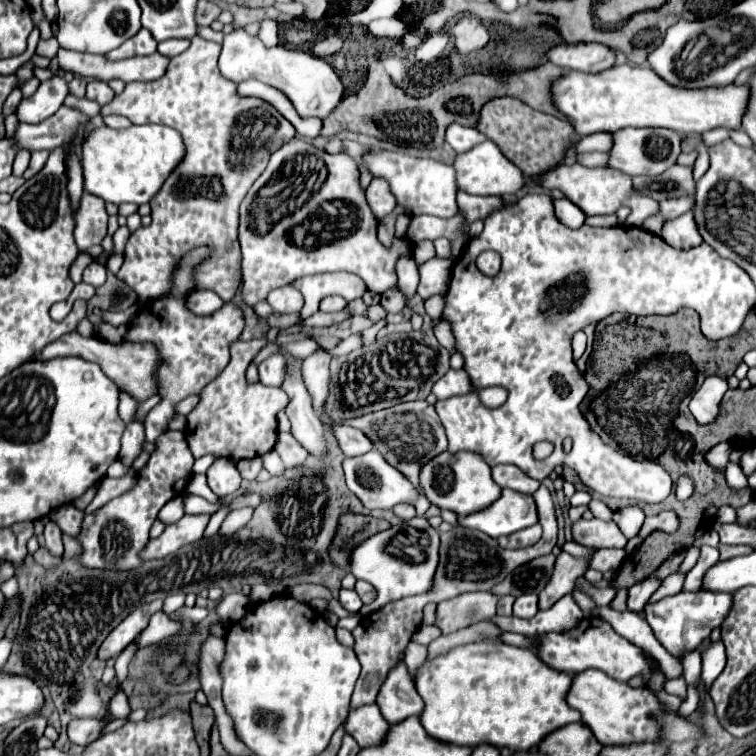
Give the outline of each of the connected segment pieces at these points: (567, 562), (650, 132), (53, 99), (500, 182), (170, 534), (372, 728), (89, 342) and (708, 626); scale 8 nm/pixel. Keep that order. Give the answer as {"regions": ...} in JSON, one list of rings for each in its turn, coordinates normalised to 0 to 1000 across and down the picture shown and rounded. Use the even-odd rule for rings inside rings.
{"regions":[[[[782,728],[782,733],[776,735],[755,735],[750,730],[742,730],[737,735],[737,746],[734,746],[734,757],[731,765],[726,767],[726,775],[721,775],[721,780],[714,783],[712,791],[712,803],[716,807],[729,804],[739,791],[745,791],[747,786],[755,786],[761,780],[761,772],[769,762],[774,762],[774,757],[779,754],[779,743],[787,728]]],[[[827,169],[811,177],[811,193],[806,198],[803,220],[819,225],[829,233],[848,230],[874,230],[896,214],[901,204],[901,185],[893,172],[885,169]]],[[[70,101],[62,108],[54,108],[44,127],[30,130],[25,135],[25,140],[20,146],[22,159],[33,161],[33,164],[52,164],[52,161],[57,161],[60,156],[70,153],[81,143],[89,122],[91,122],[91,114],[78,101]]],[[[642,185],[636,190],[631,190],[626,198],[604,204],[602,214],[602,241],[604,241],[604,251],[618,254],[618,257],[634,257],[634,259],[668,259],[668,257],[679,257],[684,254],[692,243],[694,235],[689,230],[689,225],[684,225],[684,220],[676,220],[676,214],[657,198],[657,193],[652,193],[652,188]]],[[[274,680],[266,683],[242,683],[234,693],[226,693],[216,701],[216,706],[205,714],[197,714],[194,722],[187,728],[187,741],[205,741],[229,733],[239,722],[258,717],[269,709],[274,696]]],[[[499,931],[464,937],[456,952],[456,971],[467,974],[478,989],[504,984],[504,976],[509,976],[512,963],[515,963],[515,955],[509,955]],[[472,955],[478,958],[472,960]]],[[[89,442],[78,450],[81,458],[75,458],[75,452],[65,455],[54,468],[46,471],[46,476],[65,476],[65,474],[75,474],[75,471],[102,471],[110,474],[115,479],[126,479],[134,484],[134,489],[157,511],[165,513],[168,521],[173,521],[181,532],[189,532],[200,524],[205,524],[210,519],[208,513],[208,479],[213,479],[213,468],[208,463],[208,458],[202,458],[200,452],[163,452],[163,455],[147,455],[142,450],[131,450],[131,447],[110,447],[107,442]]],[[[898,783],[893,788],[877,791],[869,799],[858,799],[853,804],[853,817],[872,847],[872,852],[901,876],[901,868],[911,860],[922,860],[933,844],[938,844],[940,833],[954,828],[959,812],[964,812],[967,788],[959,783]]]]}

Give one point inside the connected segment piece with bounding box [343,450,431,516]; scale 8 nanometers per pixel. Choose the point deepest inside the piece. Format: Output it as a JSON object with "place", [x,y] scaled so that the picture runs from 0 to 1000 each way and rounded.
{"place":[491,632]}

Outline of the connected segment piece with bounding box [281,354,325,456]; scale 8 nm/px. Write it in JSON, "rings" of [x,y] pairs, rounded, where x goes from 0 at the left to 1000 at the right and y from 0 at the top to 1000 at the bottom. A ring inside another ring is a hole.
{"rings":[[[374,468],[374,471],[377,471],[377,500],[372,513],[382,524],[382,534],[377,545],[385,556],[385,571],[401,587],[403,595],[427,603],[430,601],[427,563],[411,537],[411,521],[401,508],[401,497],[398,497],[401,476],[388,474],[385,468]]]}

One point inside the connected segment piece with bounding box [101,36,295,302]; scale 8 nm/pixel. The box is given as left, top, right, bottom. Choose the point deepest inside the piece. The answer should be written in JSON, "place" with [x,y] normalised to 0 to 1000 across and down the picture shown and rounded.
{"place":[302,184]}

